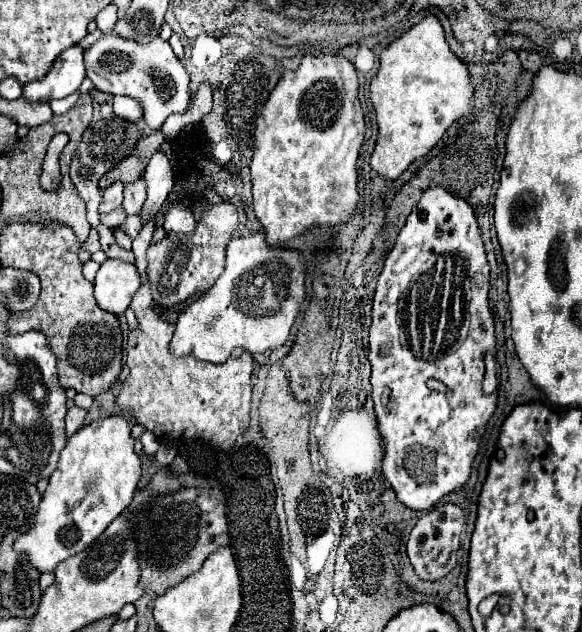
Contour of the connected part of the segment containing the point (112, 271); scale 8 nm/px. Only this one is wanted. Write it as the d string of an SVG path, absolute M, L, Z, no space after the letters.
M107 258L95 276L95 300L101 308L113 314L123 314L137 288L141 286L141 276L135 264Z

